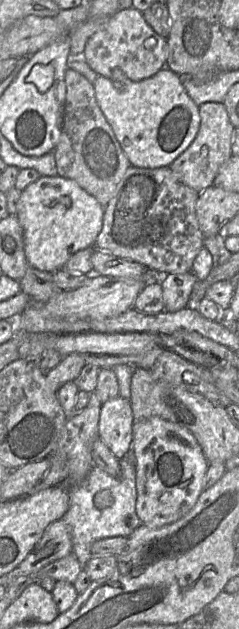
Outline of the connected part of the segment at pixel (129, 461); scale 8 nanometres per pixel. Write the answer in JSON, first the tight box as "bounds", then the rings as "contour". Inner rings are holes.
{"bounds":[61,442,143,567],"contour":[[[132,442],[128,453],[119,460],[119,463],[120,475],[118,477],[111,476],[98,466],[94,466],[80,483],[65,485],[69,490],[69,509],[61,519],[70,530],[72,553],[82,567],[92,558],[91,546],[94,542],[116,536],[129,537],[136,528],[143,524],[136,513],[136,457]],[[102,490],[109,490],[114,502],[108,508],[98,509],[95,507],[93,499],[95,494]]]}

